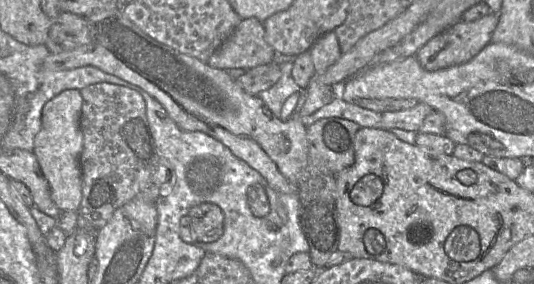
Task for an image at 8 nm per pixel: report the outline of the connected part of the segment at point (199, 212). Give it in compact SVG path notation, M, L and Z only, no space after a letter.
M201 203L193 206L188 216L196 243L217 241L224 232L224 213L215 204Z

